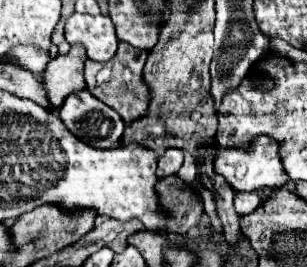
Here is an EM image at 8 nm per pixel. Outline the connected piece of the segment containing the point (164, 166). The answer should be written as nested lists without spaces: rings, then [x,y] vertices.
[[[168,148],[168,152],[164,152],[160,158],[158,158],[158,170],[156,170],[156,176],[158,178],[166,178],[166,176],[172,176],[178,172],[180,164],[184,160],[184,154],[176,148]]]

